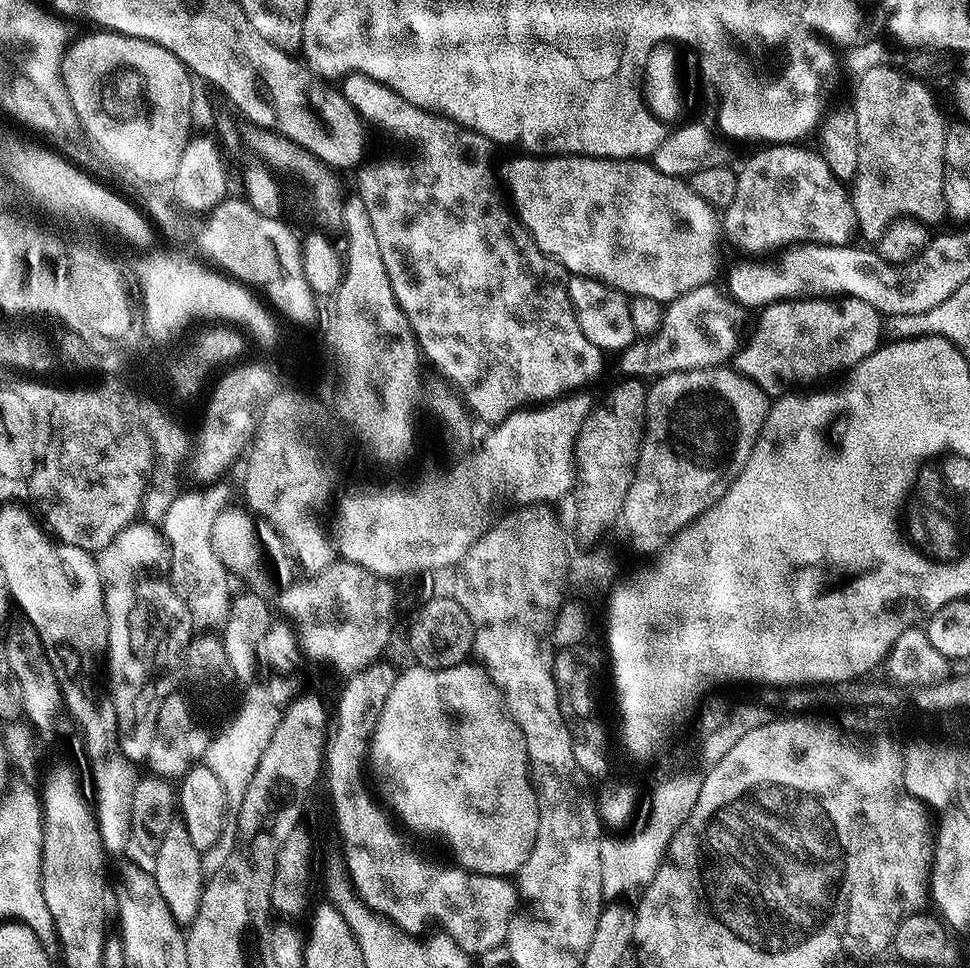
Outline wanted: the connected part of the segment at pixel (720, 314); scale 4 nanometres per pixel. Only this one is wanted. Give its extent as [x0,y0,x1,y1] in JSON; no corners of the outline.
[618,283,743,378]

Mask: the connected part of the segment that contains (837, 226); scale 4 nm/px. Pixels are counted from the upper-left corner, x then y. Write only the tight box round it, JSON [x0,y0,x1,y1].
[722,143,857,254]

